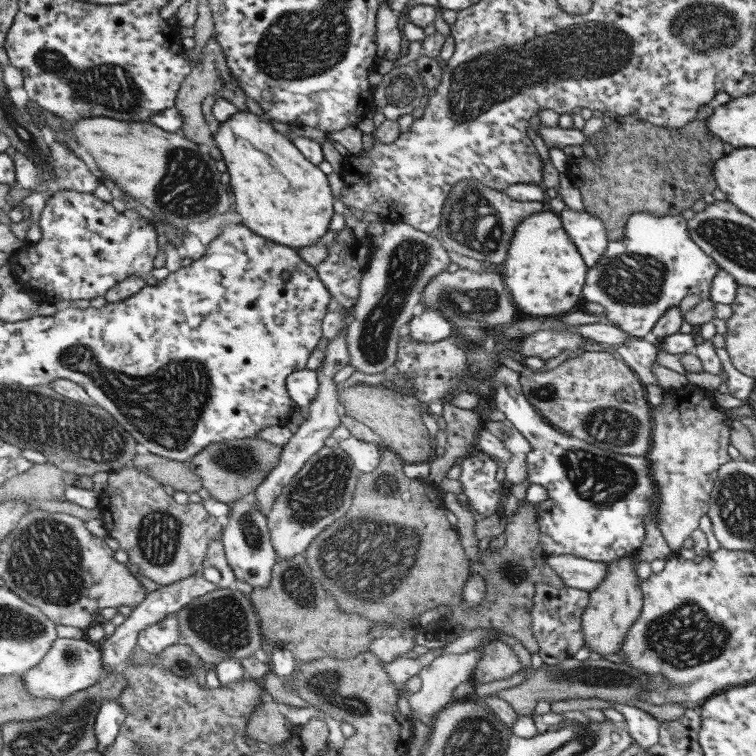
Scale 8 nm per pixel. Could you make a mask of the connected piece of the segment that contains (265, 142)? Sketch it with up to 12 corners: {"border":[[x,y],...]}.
{"border":[[264,116],[213,138],[243,224],[299,250],[328,233],[329,176]]}

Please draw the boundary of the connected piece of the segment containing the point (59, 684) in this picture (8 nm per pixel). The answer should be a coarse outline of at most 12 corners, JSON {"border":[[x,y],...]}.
{"border":[[59,637],[22,678],[30,694],[65,700],[105,672],[93,642]]}

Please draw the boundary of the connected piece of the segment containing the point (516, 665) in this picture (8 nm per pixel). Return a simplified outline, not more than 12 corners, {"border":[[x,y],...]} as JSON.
{"border":[[493,640],[471,682],[503,680],[523,664],[513,645]]}

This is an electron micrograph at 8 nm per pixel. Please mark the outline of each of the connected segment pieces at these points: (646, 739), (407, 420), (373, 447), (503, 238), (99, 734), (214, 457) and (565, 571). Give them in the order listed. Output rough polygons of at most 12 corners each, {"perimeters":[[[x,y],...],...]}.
{"perimeters":[[[611,702],[630,738],[643,749],[658,741],[653,715]],[[363,384],[342,411],[407,463],[433,459],[421,399]],[[352,435],[339,446],[362,474],[379,467],[384,447]],[[477,180],[447,199],[448,250],[504,264],[519,224],[543,202]],[[119,698],[103,701],[95,725],[103,755],[119,736],[127,709]],[[209,444],[189,464],[217,500],[255,493],[284,446]],[[574,555],[547,558],[564,583],[588,593],[607,563]]]}

